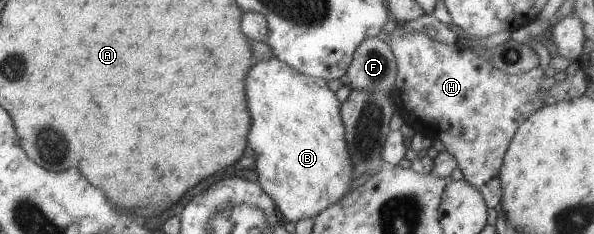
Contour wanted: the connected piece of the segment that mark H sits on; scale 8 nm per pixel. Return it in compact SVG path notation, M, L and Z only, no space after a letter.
M397 25L387 35L387 45L397 64L393 84L395 112L415 133L426 134L430 139L440 142L443 149L454 157L457 168L463 174L463 179L480 192L486 207L497 209L501 200L498 175L504 153L522 121L545 105L545 96L548 95L548 91L556 84L556 81L553 77L546 77L540 67L522 74L504 74L470 48L457 46L456 43L440 44L429 39L425 34L417 32L400 34L400 28L400 25Z

